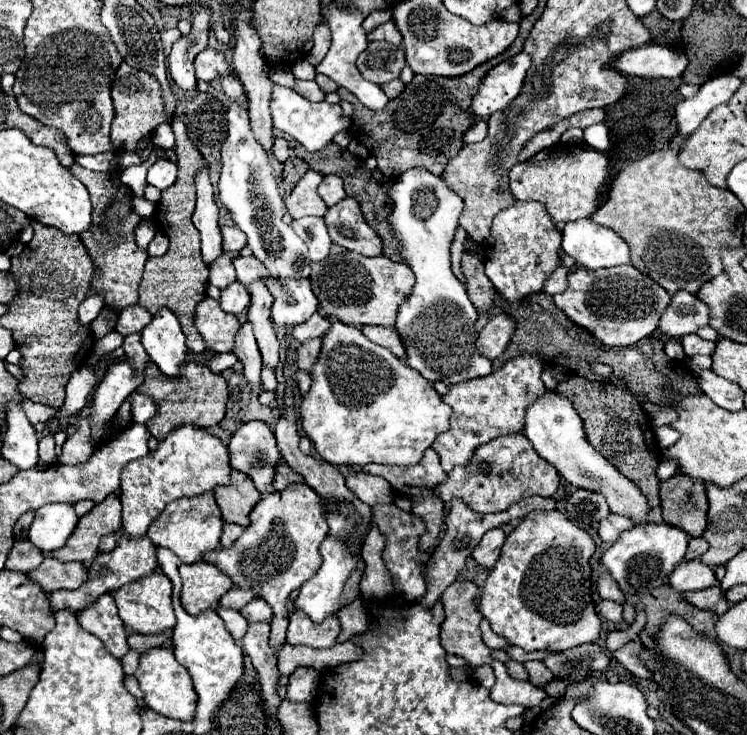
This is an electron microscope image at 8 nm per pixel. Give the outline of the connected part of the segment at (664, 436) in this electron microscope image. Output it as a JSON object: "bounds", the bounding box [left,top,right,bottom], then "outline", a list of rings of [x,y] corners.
{"bounds":[655,425,679,449],"outline":[[[663,425],[663,427],[657,427],[657,429],[655,429],[655,437],[657,437],[657,443],[659,443],[663,449],[667,449],[667,447],[671,447],[671,445],[679,439],[679,433],[677,433],[673,427]]]}

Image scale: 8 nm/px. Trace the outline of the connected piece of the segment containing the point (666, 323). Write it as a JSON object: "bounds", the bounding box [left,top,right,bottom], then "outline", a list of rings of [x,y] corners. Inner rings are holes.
{"bounds":[659,291,709,339],"outline":[[[677,291],[671,297],[671,303],[665,315],[659,321],[659,329],[673,339],[681,339],[683,335],[697,333],[697,329],[709,323],[709,307],[695,295],[687,291]]]}

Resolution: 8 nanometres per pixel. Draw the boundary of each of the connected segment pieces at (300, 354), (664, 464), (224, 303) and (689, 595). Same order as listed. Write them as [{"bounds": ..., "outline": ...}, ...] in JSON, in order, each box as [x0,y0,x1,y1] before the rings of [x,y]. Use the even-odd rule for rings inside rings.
[{"bounds":[297,339,321,375],"outline":[[[311,339],[307,343],[303,343],[299,349],[297,349],[297,367],[299,371],[311,375],[311,367],[315,365],[317,357],[319,357],[319,351],[321,351],[321,339]]]},{"bounds":[657,457,677,481],"outline":[[[663,457],[661,461],[659,461],[659,465],[657,465],[657,477],[663,481],[663,479],[669,479],[669,477],[673,477],[677,473],[677,461],[673,459],[667,459],[667,457]]]},{"bounds":[219,281,249,315],"outline":[[[235,281],[229,287],[221,289],[219,303],[221,303],[221,309],[225,309],[225,313],[241,315],[249,307],[249,291],[245,285]]]},{"bounds":[685,587,729,615],"outline":[[[707,587],[701,591],[685,591],[685,601],[697,605],[699,609],[713,611],[717,615],[723,615],[729,609],[729,601],[725,599],[725,593],[719,587]]]}]

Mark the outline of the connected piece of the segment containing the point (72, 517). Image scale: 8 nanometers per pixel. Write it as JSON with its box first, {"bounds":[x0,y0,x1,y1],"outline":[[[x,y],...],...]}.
{"bounds":[29,503,79,555],"outline":[[[47,503],[35,511],[29,541],[45,555],[61,549],[71,537],[79,517],[69,503]]]}

